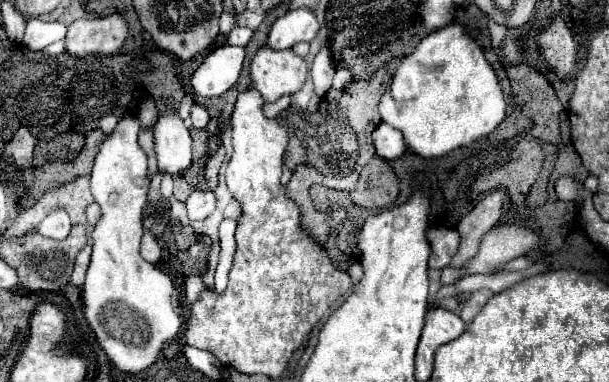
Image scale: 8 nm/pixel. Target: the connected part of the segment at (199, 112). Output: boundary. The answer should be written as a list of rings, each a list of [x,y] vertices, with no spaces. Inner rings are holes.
[[[193,104],[191,108],[191,120],[193,120],[193,128],[205,128],[207,122],[209,122],[209,114],[203,106],[199,104]]]

